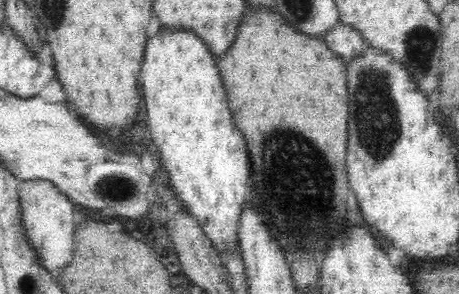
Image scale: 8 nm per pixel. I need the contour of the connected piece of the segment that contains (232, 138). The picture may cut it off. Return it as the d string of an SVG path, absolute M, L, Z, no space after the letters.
M186 27L183 28L161 28L155 36L147 38L147 44L145 44L145 56L143 56L143 68L141 68L140 78L141 86L143 86L143 98L145 98L146 119L149 130L149 136L151 141L157 145L157 151L161 155L161 165L163 169L167 171L169 175L169 181L173 185L173 191L175 195L183 201L183 205L187 207L199 219L203 231L207 233L207 237L213 241L213 247L217 249L220 255L227 254L227 250L233 245L237 245L238 237L236 236L236 230L238 225L238 216L240 213L241 205L245 202L247 196L250 195L251 181L250 181L250 156L243 131L235 125L235 119L231 115L231 109L227 103L227 96L225 96L225 87L223 87L223 81L219 76L218 66L215 64L215 56L211 54L209 46L199 38L197 32L189 30Z

